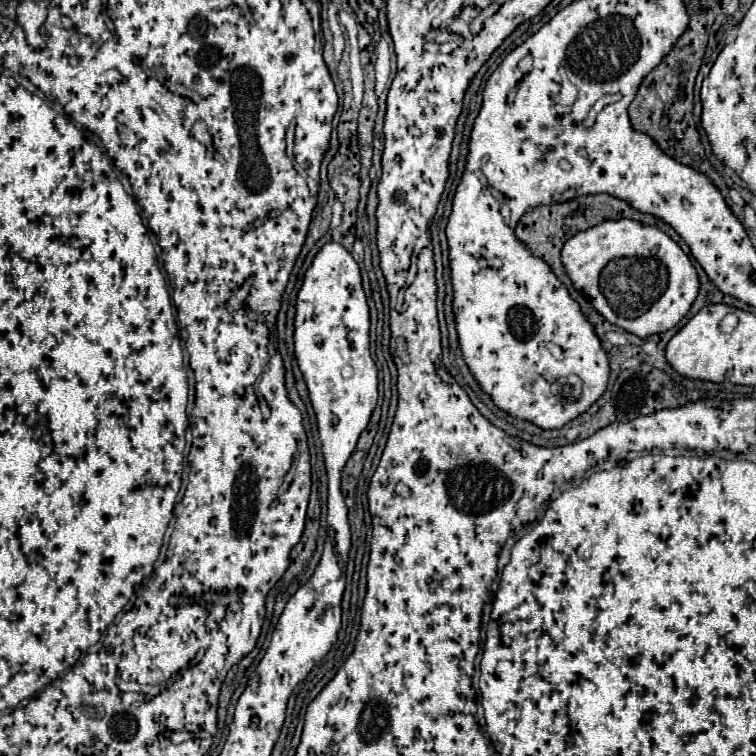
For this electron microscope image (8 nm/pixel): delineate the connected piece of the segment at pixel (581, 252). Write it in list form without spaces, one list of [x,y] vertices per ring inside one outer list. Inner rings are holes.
[[[627,217],[577,233],[563,245],[561,261],[575,289],[583,291],[609,323],[643,339],[673,329],[699,293],[697,271],[681,247],[659,227]]]

